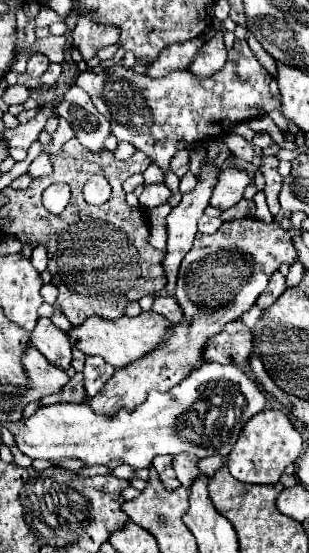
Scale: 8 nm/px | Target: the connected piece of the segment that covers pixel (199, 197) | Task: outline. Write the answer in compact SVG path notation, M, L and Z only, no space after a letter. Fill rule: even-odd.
M202 167L202 175L198 179L198 185L194 191L182 195L182 201L178 207L172 209L172 213L168 215L168 247L166 247L166 255L162 259L162 267L164 267L164 273L166 273L166 291L168 295L174 295L174 289L176 289L176 279L178 279L178 269L180 269L180 263L184 259L184 255L192 249L192 241L196 237L196 223L198 219L202 217L204 209L208 207L208 201L210 201L210 195L212 195L212 189L218 181L218 171L216 169L210 169L210 167Z

